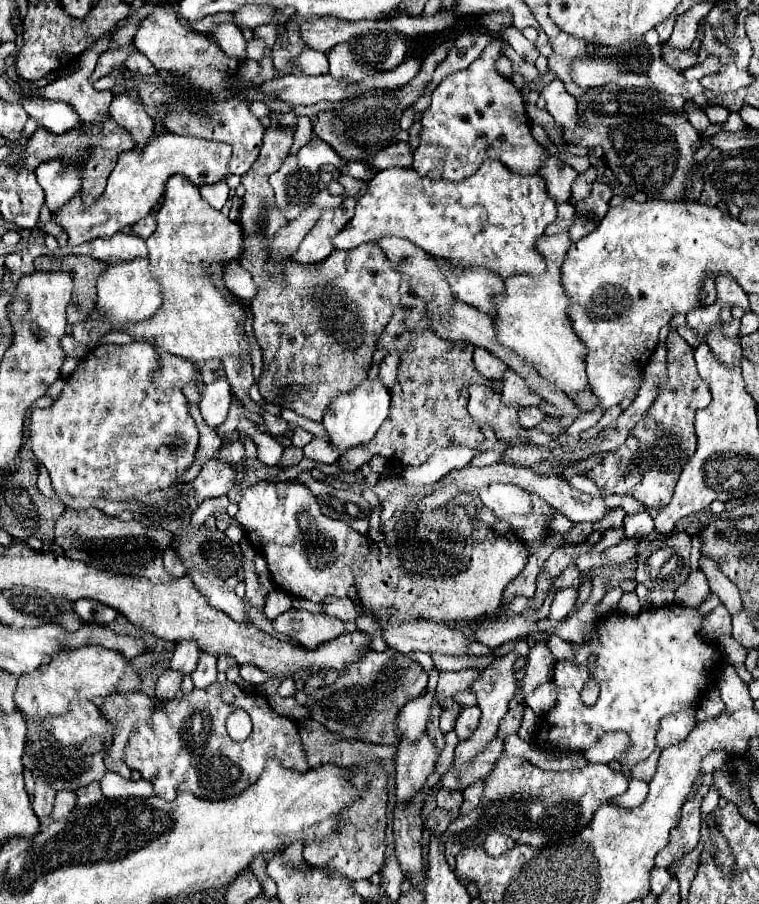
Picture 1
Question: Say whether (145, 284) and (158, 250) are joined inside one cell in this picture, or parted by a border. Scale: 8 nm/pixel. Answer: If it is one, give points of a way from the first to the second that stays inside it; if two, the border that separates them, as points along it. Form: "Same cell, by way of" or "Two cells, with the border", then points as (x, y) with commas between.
Two cells, with the border (121, 327), (153, 318), (162, 305), (159, 286), (156, 279), (153, 279), (151, 275), (150, 263), (147, 258)

